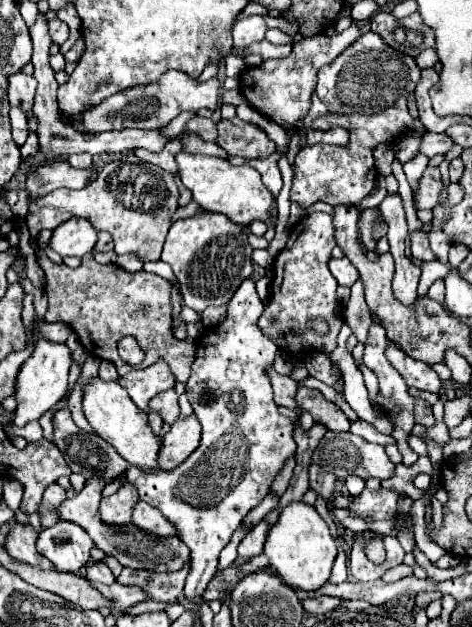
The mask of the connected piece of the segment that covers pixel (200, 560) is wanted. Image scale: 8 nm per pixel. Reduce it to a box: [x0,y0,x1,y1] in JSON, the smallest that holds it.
[127,279,297,605]

